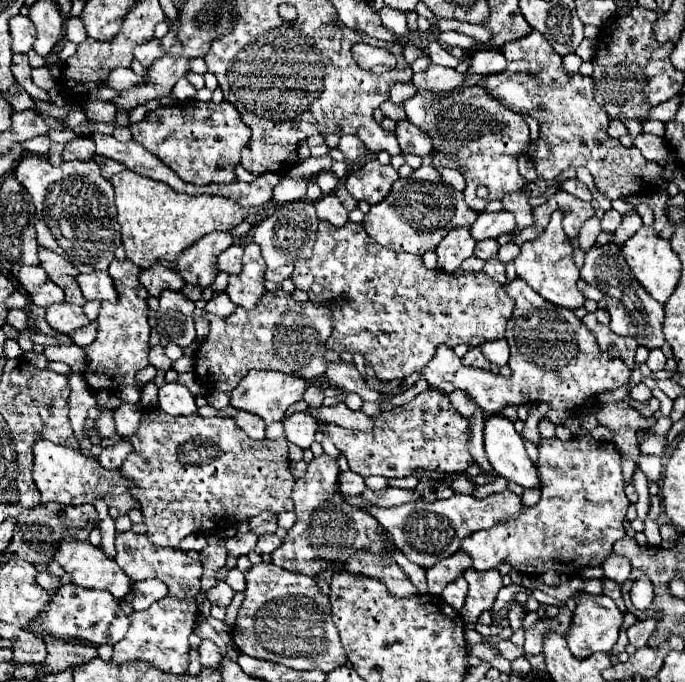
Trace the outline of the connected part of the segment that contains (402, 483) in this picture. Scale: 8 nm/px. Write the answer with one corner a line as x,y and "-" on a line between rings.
408,476
408,478
390,478
388,486
396,486
396,488
404,488
404,490
414,490
418,484
416,476

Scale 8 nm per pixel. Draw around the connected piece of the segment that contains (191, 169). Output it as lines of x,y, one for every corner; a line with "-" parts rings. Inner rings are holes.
180,102
152,110
142,122
132,124
132,138
156,154
182,180
192,184
230,182
236,178
234,166
240,160
240,150
250,140
250,128
240,120
238,110
230,102

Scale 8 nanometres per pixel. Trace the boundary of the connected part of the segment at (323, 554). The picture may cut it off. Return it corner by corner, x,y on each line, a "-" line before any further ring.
322,454
316,456
302,478
296,480
292,500
294,500
294,512
298,516
296,524
288,530
282,546
272,554
272,562
276,566
282,566
286,570
302,572
306,576
316,576
326,566
320,564
320,560
328,564
342,564
346,558
350,558
356,552
356,536
360,534
360,548
370,548
370,552
382,552
384,548
394,548
394,544
388,540
388,536
382,534
380,524
366,516
356,506
350,506
342,502
342,494
336,492
340,468
336,464
336,458

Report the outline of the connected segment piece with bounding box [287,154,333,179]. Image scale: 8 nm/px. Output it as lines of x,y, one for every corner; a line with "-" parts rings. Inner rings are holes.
329,154
322,158
310,157
304,160
301,164
292,167
287,176
299,179
305,176
312,176
321,170
329,170
333,159

